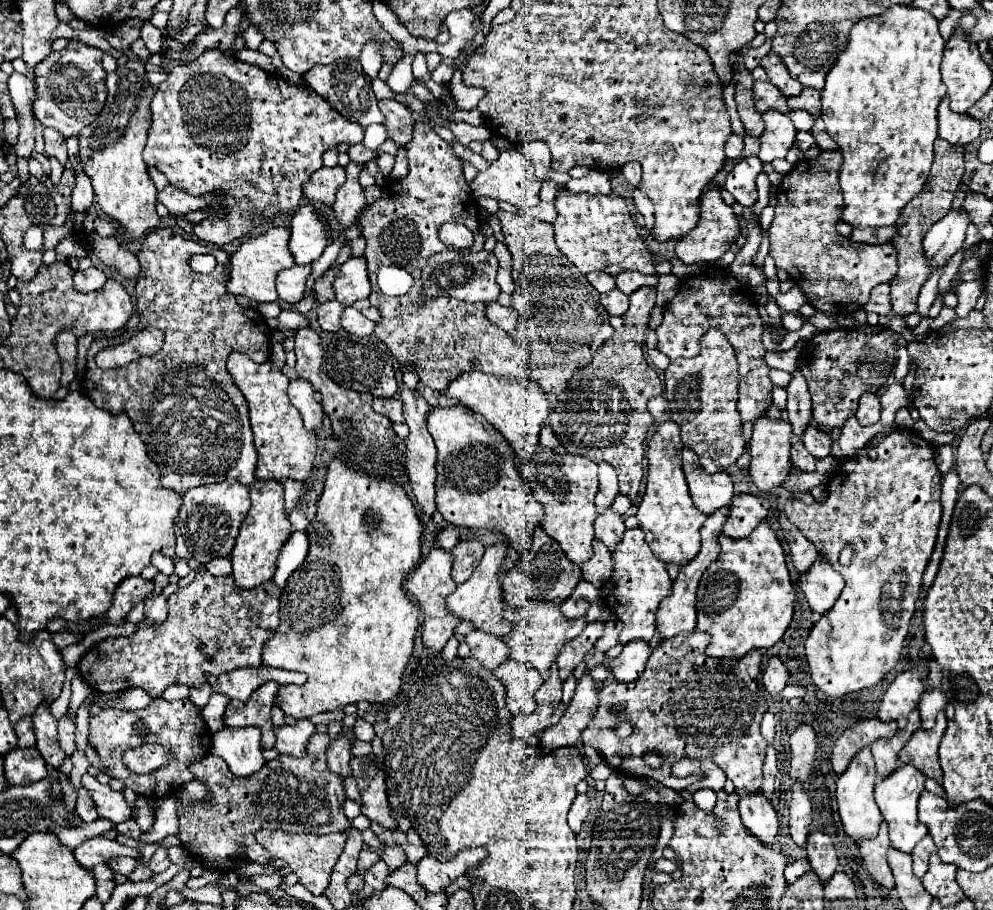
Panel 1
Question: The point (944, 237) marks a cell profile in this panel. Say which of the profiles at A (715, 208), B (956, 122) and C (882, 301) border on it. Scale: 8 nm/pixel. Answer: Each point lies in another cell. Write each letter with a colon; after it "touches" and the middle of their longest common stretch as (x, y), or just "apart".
A: apart
B: apart
C: apart

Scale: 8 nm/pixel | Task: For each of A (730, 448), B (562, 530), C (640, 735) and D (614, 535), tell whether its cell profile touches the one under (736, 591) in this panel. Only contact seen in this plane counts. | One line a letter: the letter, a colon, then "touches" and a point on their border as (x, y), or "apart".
A: apart
B: apart
C: touches (719, 657)
D: apart

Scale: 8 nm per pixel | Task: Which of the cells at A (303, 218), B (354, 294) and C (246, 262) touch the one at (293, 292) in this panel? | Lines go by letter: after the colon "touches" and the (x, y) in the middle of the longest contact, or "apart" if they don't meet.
A: touches (302, 264)
B: apart
C: touches (277, 277)

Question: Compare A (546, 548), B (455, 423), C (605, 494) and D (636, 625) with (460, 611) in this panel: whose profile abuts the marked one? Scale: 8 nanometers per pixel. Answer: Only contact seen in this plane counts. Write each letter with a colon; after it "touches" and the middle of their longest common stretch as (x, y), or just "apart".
A: touches (501, 590)
B: touches (503, 559)
C: apart
D: apart

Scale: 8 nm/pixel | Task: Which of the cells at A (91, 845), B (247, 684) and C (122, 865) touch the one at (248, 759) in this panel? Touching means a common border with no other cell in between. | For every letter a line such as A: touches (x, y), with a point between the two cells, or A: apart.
A: apart
B: apart
C: apart

